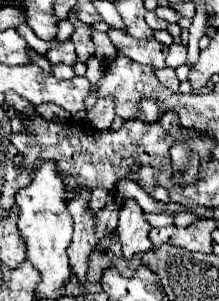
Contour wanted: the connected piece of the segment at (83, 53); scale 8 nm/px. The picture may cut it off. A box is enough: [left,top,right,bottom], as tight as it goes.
[71,18,95,62]

